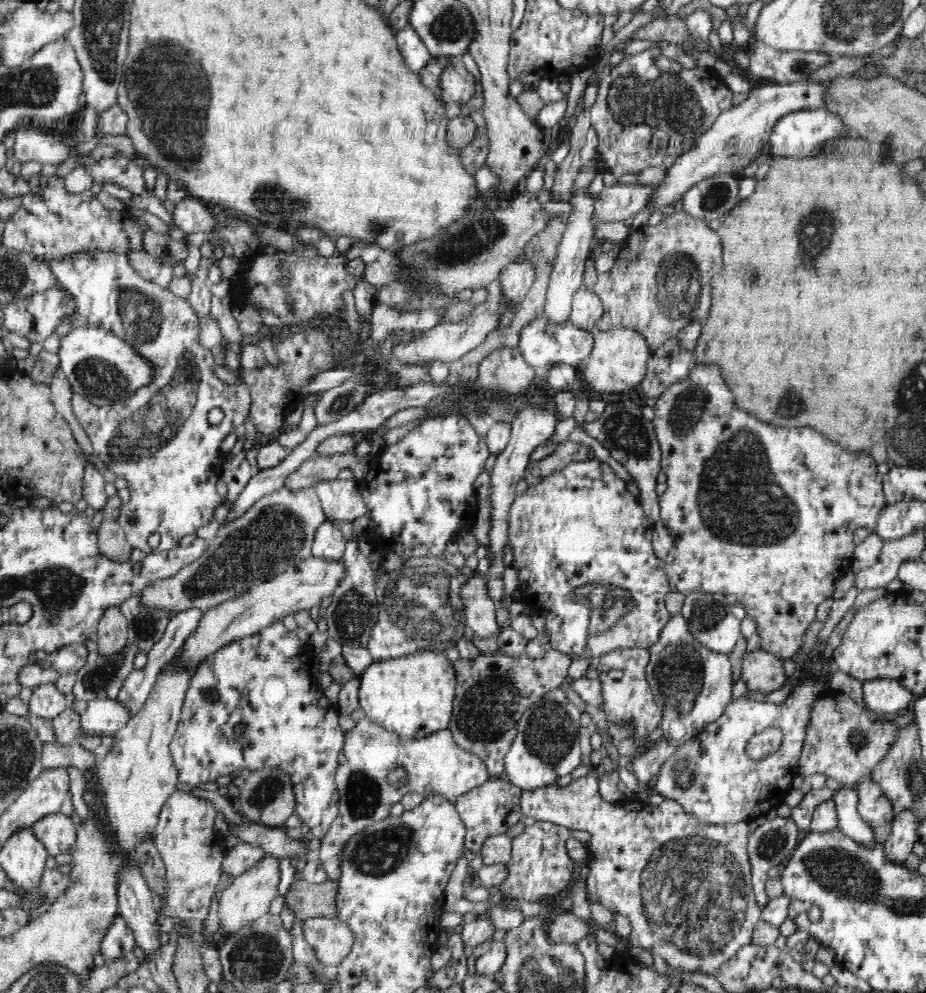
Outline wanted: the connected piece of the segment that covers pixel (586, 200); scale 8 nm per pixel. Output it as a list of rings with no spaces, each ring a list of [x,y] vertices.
[[[576,188],[576,190],[573,190],[569,203],[572,208],[570,210],[570,216],[568,217],[568,228],[566,228],[564,238],[562,238],[560,248],[558,248],[558,258],[556,258],[556,264],[554,264],[552,268],[550,282],[543,304],[543,316],[554,324],[564,324],[564,322],[570,321],[573,294],[578,289],[584,287],[583,272],[585,262],[591,250],[590,243],[592,236],[596,233],[592,226],[592,216],[595,212],[595,199],[590,196],[588,189]]]

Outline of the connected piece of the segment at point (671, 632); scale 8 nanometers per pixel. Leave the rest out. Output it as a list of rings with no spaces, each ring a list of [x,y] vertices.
[[[681,614],[671,616],[658,642],[650,646],[648,651],[646,680],[662,713],[660,726],[664,736],[667,736],[665,741],[677,747],[720,718],[733,702],[734,678],[730,658],[726,654],[708,650],[690,633]]]

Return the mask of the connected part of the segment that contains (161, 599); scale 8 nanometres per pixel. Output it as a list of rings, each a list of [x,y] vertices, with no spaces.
[[[285,487],[276,490],[273,494],[262,498],[252,506],[244,516],[236,518],[234,522],[223,523],[218,528],[216,537],[210,542],[209,550],[200,558],[200,561],[185,567],[174,578],[154,582],[142,594],[142,601],[153,607],[164,607],[168,611],[186,610],[187,607],[200,607],[204,612],[208,607],[216,606],[226,599],[235,597],[249,589],[249,585],[262,580],[269,580],[276,574],[283,574],[292,564],[312,556],[312,542],[315,532],[326,522],[326,515],[322,510],[321,501],[312,491],[312,488],[290,491]]]

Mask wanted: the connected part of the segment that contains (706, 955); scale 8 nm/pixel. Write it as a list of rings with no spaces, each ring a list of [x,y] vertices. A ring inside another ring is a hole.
[[[594,771],[570,780],[565,787],[546,786],[536,792],[522,793],[521,809],[524,816],[538,822],[591,834],[588,844],[590,860],[587,861],[589,872],[585,878],[586,900],[630,920],[632,932],[628,942],[632,943],[632,947],[660,956],[668,966],[681,973],[715,976],[720,966],[735,956],[738,950],[752,944],[761,919],[761,907],[757,905],[751,881],[749,821],[728,826],[704,824],[688,816],[677,802],[667,798],[660,805],[648,801],[642,803],[635,797],[626,805],[610,804],[599,793],[599,780]]]

